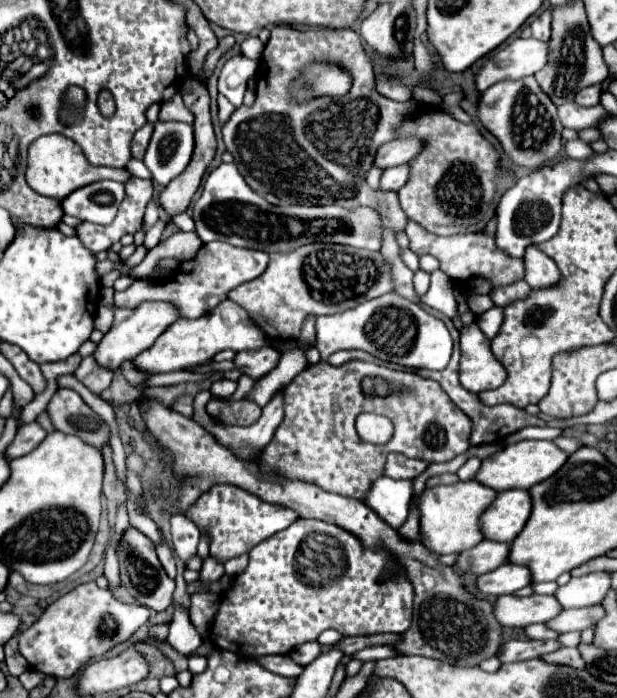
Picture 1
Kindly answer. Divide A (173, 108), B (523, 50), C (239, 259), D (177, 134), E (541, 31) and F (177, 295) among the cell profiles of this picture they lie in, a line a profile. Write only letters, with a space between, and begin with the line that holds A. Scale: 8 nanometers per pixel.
A
B
C F
D
E

